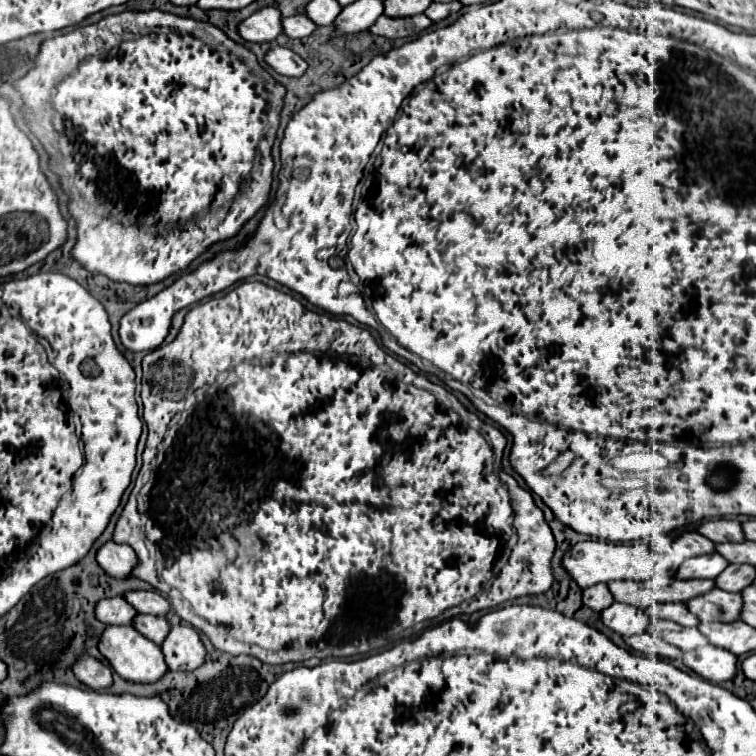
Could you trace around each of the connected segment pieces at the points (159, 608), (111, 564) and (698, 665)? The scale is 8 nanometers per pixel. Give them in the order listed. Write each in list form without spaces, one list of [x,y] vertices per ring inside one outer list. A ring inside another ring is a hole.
[[[126,591],[122,595],[138,613],[150,613],[164,617],[170,611],[170,603],[156,591]]]
[[[108,541],[98,549],[96,561],[108,575],[122,579],[124,575],[132,575],[132,567],[136,567],[136,553],[130,545]]]
[[[706,643],[704,647],[698,647],[698,649],[686,651],[682,655],[682,659],[688,669],[692,669],[696,675],[700,675],[712,683],[730,681],[736,673],[736,657],[730,651],[724,651],[710,643]]]

